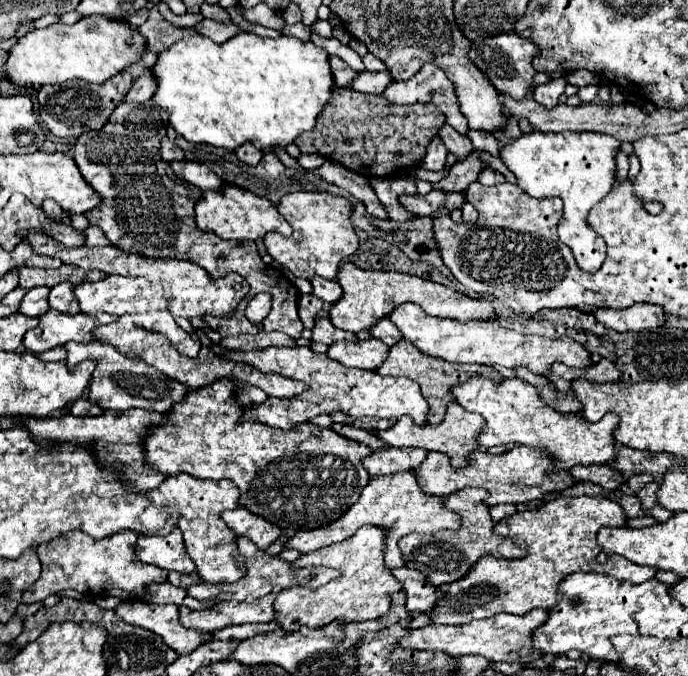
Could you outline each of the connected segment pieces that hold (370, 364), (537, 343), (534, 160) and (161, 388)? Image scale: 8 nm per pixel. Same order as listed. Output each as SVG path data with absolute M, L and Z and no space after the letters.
M368 339L368 341L356 341L356 343L338 341L330 345L328 355L346 367L376 371L386 361L388 351L390 347L380 339Z
M404 303L392 311L392 323L402 331L404 339L412 341L424 355L438 357L452 363L484 363L484 365L504 365L504 367L528 367L536 375L546 375L552 363L564 363L570 367L592 365L590 353L574 339L546 339L538 335L524 335L500 327L496 321L468 321L460 323L454 319L438 319L426 315L420 305Z
M540 133L522 135L520 139L506 145L500 155L504 165L516 175L518 185L532 197L560 197L564 201L564 221L558 225L558 235L564 245L570 247L578 267L582 271L594 273L602 267L606 259L606 243L596 235L588 223L588 211L604 199L612 185L616 173L616 153L620 151L620 141L604 133Z
M92 341L92 343L66 343L68 349L68 367L76 367L84 359L96 361L96 371L90 381L88 399L98 403L102 409L114 409L114 411L126 411L126 409L146 409L156 413L168 413L176 403L184 401L184 397L194 391L190 385L184 385L176 379L168 379L164 373L156 371L148 363L144 363L140 357L128 357L122 355L114 345Z

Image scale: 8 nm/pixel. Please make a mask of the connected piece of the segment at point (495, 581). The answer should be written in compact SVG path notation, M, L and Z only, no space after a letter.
M602 495L596 497L560 497L544 503L538 509L514 513L500 523L496 523L494 531L510 537L516 545L526 545L528 555L524 559L480 559L470 575L464 579L442 585L446 597L436 603L436 611L432 611L432 621L438 625L464 625L476 619L486 619L496 613L512 613L524 615L536 607L552 607L556 605L556 591L560 581L576 571L596 571L612 575L620 581L644 583L652 579L658 569L656 567L640 567L632 565L632 561L608 553L606 563L598 561L600 545L596 543L596 535L602 527L628 527L628 517L620 503L614 503Z

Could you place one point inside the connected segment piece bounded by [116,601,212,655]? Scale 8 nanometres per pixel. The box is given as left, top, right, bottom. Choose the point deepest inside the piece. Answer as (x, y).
(164, 619)

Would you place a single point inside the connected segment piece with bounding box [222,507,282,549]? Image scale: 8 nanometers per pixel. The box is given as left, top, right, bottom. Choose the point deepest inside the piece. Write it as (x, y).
(243, 522)

